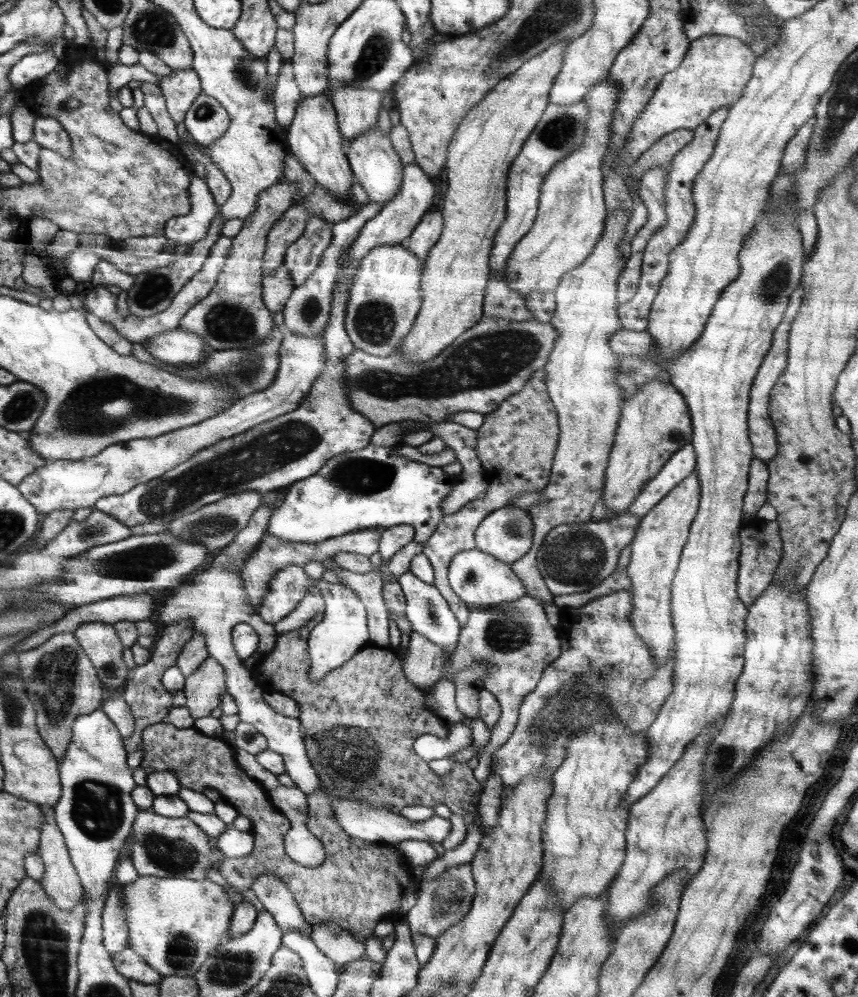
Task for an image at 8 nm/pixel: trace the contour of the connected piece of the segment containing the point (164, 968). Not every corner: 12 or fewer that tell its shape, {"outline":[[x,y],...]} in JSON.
{"outline":[[208,879],[121,885],[129,947],[163,977],[192,976],[234,906]]}

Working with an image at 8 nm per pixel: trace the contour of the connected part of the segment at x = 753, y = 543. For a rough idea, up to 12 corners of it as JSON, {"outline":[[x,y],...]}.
{"outline":[[754,517],[739,532],[737,578],[747,607],[782,558],[777,521]]}

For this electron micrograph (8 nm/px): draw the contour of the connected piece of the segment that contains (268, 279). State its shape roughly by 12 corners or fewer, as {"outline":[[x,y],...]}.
{"outline":[[280,265],[262,277],[264,306],[283,312],[295,290],[289,270]]}

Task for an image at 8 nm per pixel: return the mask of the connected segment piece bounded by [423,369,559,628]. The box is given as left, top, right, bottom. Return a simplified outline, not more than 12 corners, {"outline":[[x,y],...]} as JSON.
{"outline":[[545,370],[485,414],[476,452],[487,489],[423,544],[433,585],[462,628],[452,557],[484,517],[550,478],[559,420]]}

